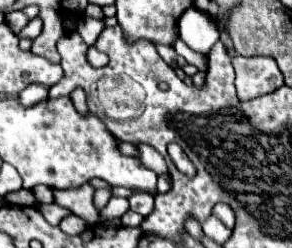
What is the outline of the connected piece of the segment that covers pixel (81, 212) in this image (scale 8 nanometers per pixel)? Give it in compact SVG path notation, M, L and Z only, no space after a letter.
M83 185L81 189L65 189L65 191L53 191L55 203L61 207L71 209L75 215L81 217L89 225L95 225L99 222L100 211L93 207L93 187Z

